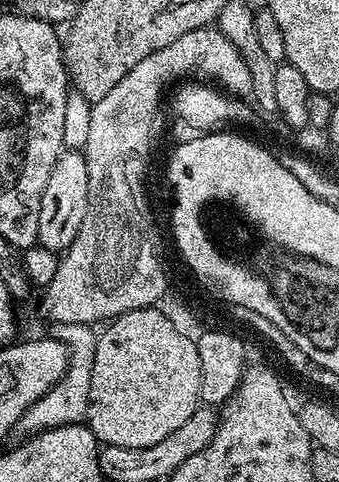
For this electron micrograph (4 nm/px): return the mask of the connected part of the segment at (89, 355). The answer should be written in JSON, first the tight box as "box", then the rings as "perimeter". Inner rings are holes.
{"box":[18,323,97,433],"perimeter":[[[53,323],[50,330],[52,330],[50,331],[51,338],[62,341],[70,349],[68,371],[42,398],[34,401],[34,405],[30,405],[30,409],[26,409],[26,413],[20,418],[18,424],[19,430],[24,430],[24,433],[80,425],[85,422],[88,414],[90,373],[94,369],[97,332],[87,323]]]}

